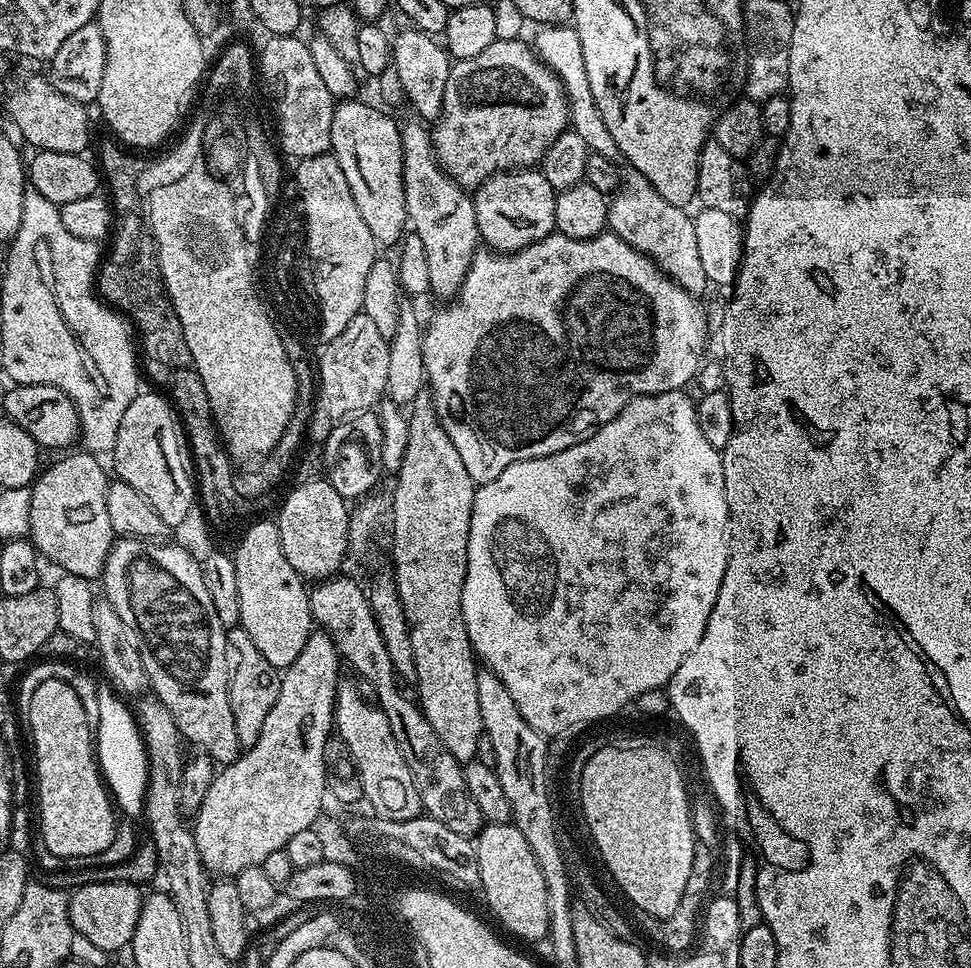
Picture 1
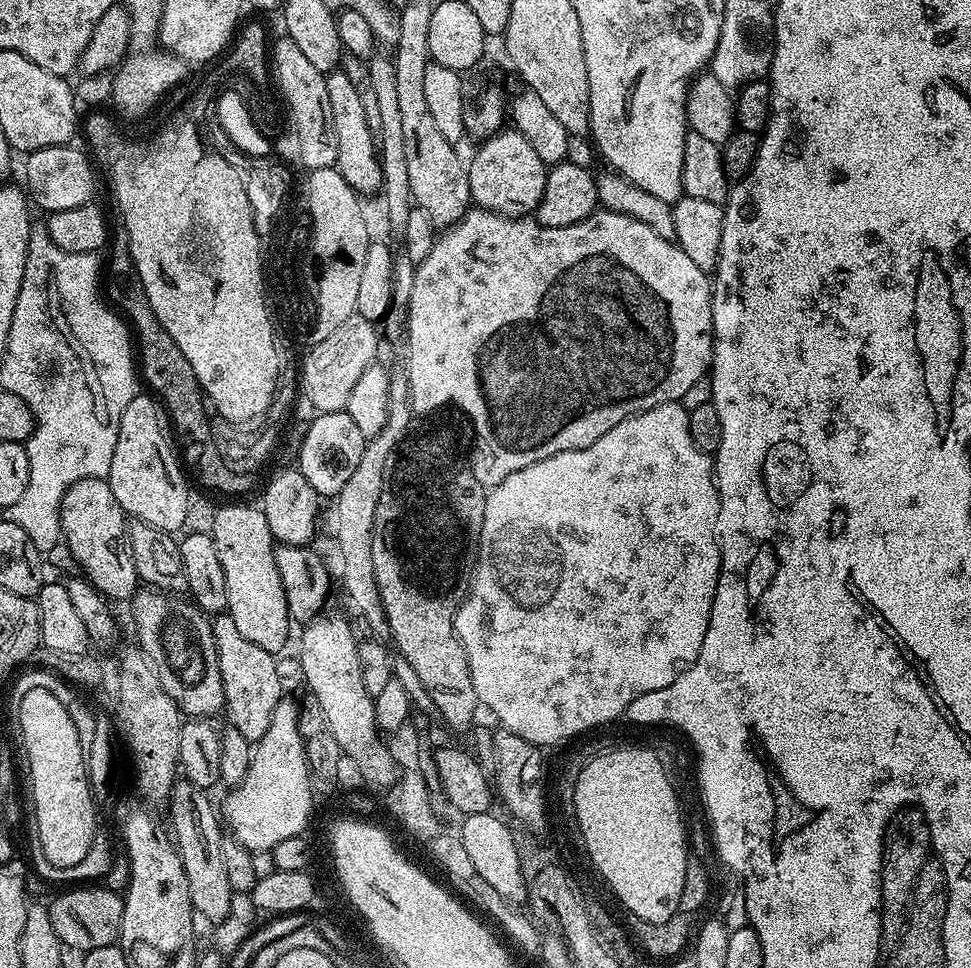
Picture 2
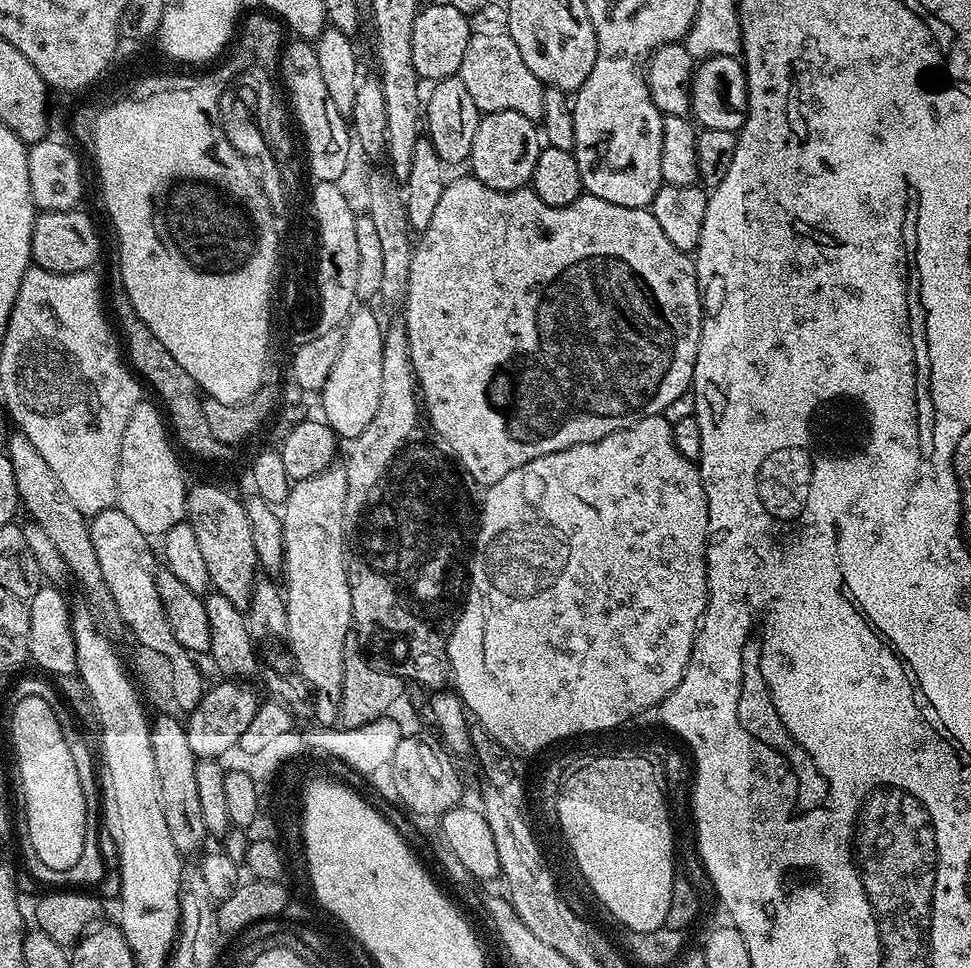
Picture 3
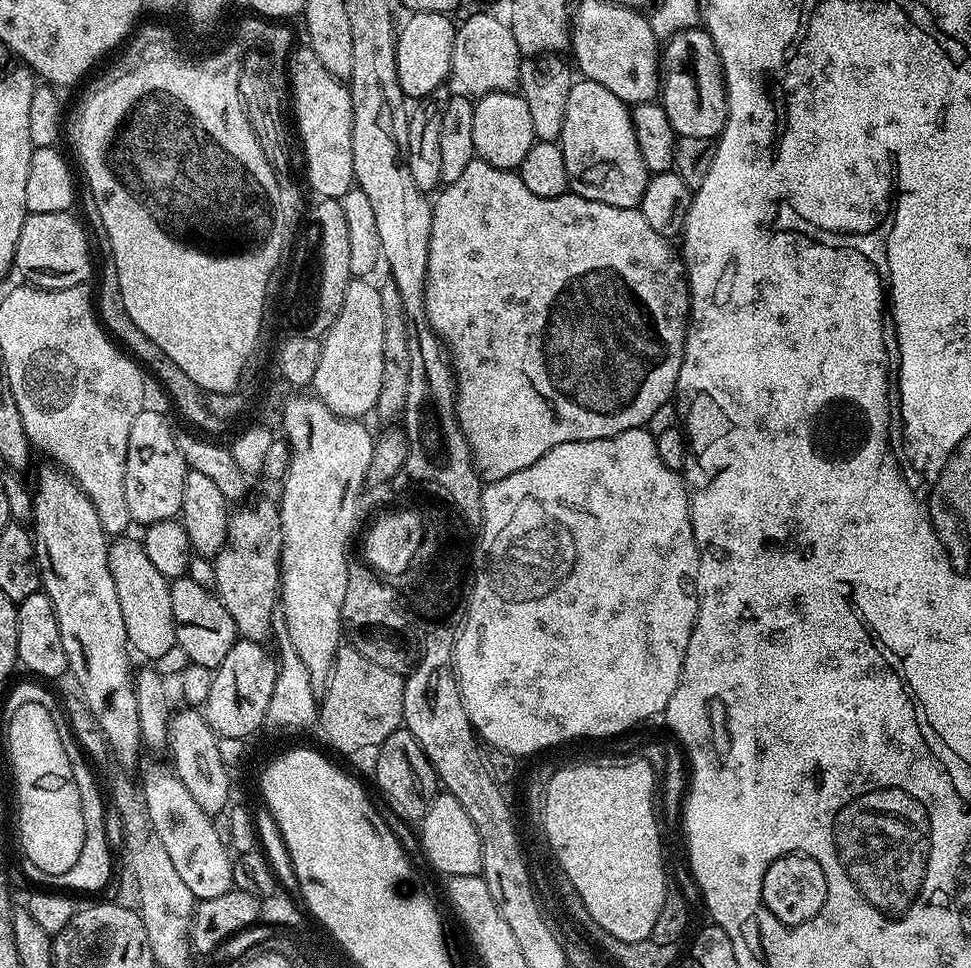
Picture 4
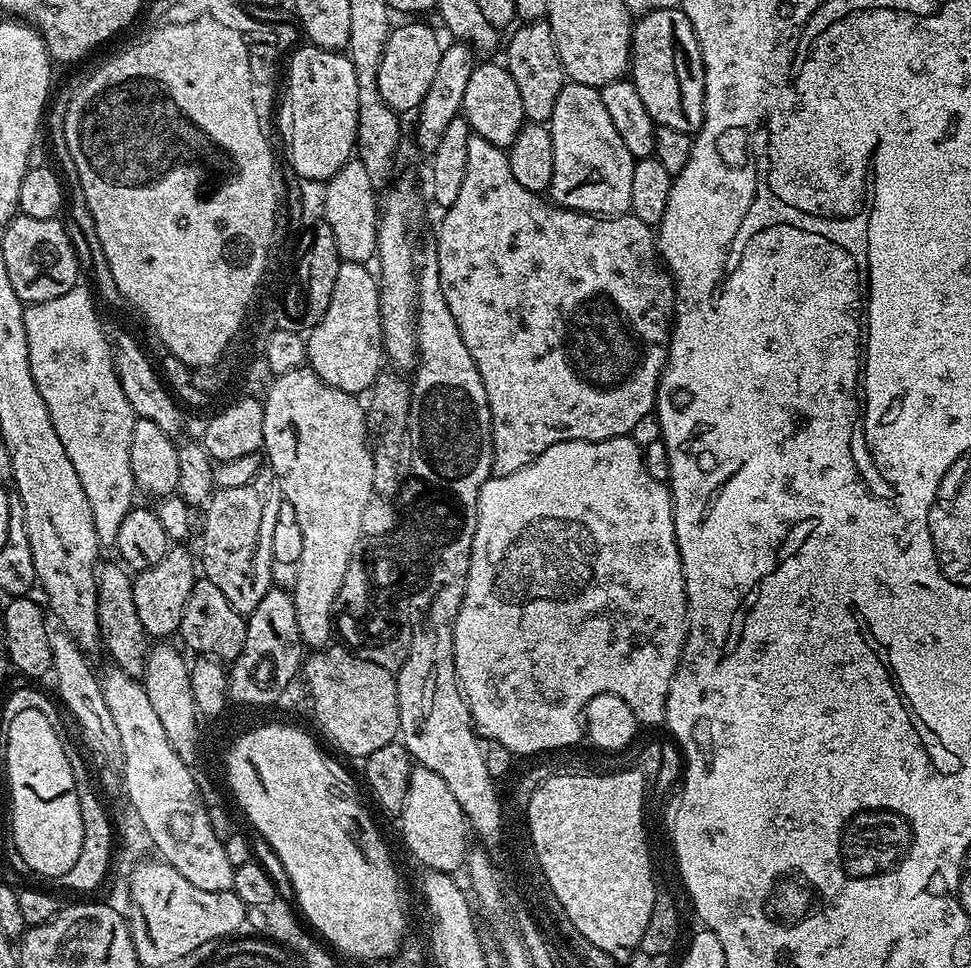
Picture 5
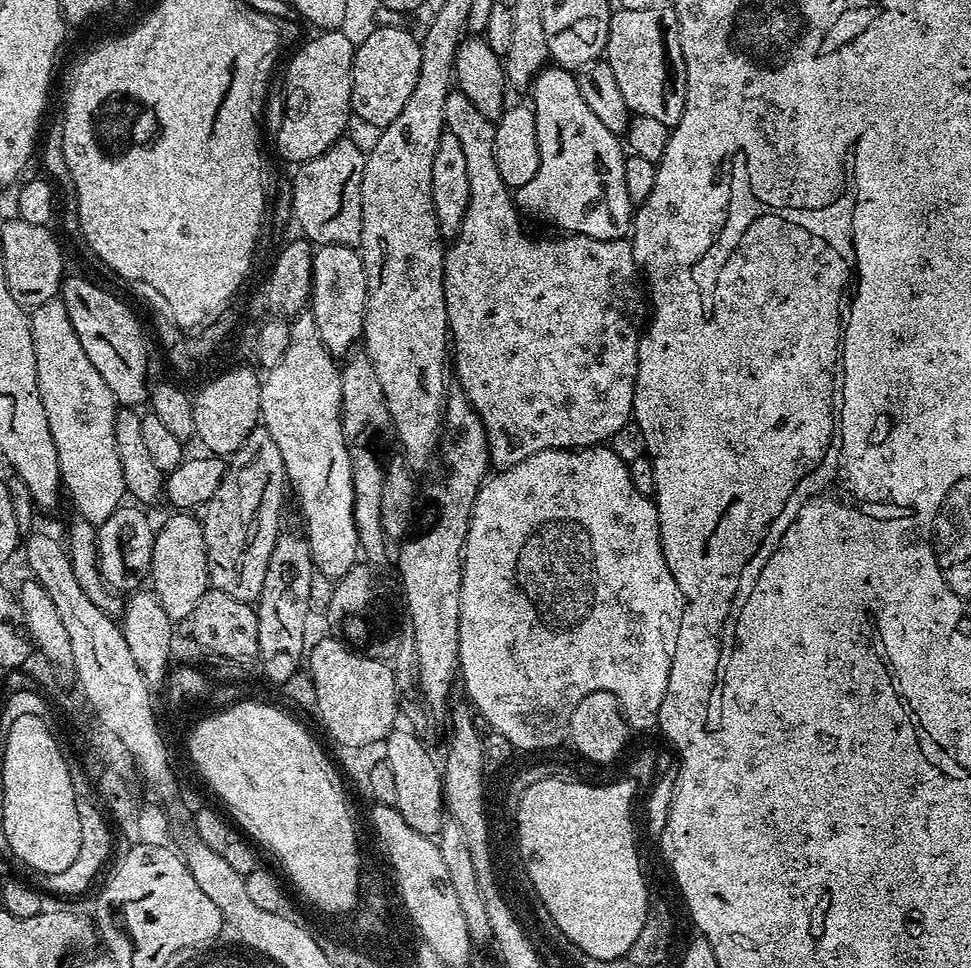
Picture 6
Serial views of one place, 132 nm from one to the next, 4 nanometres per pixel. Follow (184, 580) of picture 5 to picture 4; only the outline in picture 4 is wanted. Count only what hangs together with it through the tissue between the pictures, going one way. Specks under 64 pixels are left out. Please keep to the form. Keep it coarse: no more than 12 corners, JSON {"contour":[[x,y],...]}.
{"contour":[[139,539],[108,545],[128,647],[156,662],[176,648],[170,582]]}

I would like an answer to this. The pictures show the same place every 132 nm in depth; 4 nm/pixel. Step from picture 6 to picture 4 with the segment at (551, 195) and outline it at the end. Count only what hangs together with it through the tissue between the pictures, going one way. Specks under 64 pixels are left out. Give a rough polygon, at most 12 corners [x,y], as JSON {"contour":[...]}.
{"contour":[[569,90],[558,143],[568,187],[639,208],[650,173],[629,105]]}

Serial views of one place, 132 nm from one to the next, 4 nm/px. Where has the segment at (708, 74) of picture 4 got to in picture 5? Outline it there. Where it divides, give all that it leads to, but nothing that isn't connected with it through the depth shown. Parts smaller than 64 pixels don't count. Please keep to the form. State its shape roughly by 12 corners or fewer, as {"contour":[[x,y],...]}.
{"contour":[[681,8],[632,26],[630,79],[657,126],[704,121],[704,63]]}

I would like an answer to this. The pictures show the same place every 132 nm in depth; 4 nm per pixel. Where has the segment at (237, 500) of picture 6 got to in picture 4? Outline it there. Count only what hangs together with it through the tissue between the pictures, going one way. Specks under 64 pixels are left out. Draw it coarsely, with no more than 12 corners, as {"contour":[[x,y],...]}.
{"contour":[[280,510],[228,517],[214,557],[222,606],[267,641],[280,598]]}

